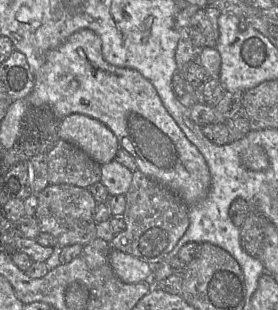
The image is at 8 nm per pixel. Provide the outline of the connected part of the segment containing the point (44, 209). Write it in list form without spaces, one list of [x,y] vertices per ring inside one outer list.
[[[49,184],[38,195],[38,205],[35,217],[39,231],[49,233],[56,238],[59,247],[80,244],[82,246],[94,240],[96,236],[96,222],[94,210],[98,203],[87,188],[69,184]]]

